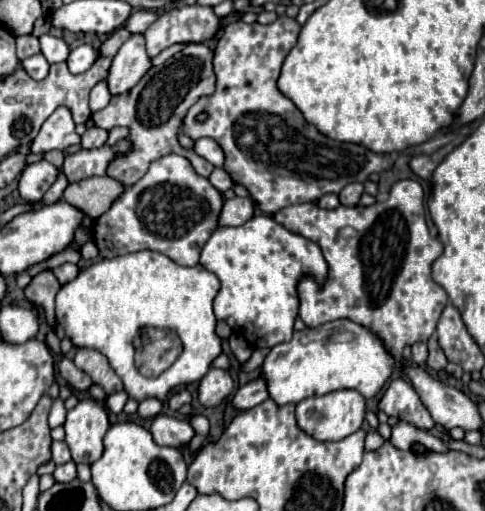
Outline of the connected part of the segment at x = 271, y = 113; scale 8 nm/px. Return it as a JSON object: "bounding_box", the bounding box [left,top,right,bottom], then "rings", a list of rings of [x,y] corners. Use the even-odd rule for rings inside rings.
{"bounding_box":[183,16,393,214],"rings":[[[281,16],[271,24],[259,24],[259,22],[245,24],[241,20],[231,22],[213,50],[213,68],[217,78],[215,92],[211,96],[201,96],[197,104],[189,108],[183,120],[183,134],[187,134],[189,138],[209,136],[223,148],[225,170],[231,174],[233,182],[243,184],[251,192],[251,198],[267,214],[275,214],[277,210],[291,204],[317,202],[323,194],[329,192],[339,194],[347,184],[367,182],[369,174],[383,172],[393,166],[393,160],[387,154],[375,154],[361,144],[337,142],[323,136],[315,126],[307,124],[303,114],[295,108],[295,104],[277,90],[275,82],[279,78],[281,64],[289,54],[289,50],[295,46],[299,30],[301,26],[295,22],[295,18],[289,16]],[[201,110],[209,112],[209,118],[203,124],[195,122],[195,116]]]}

